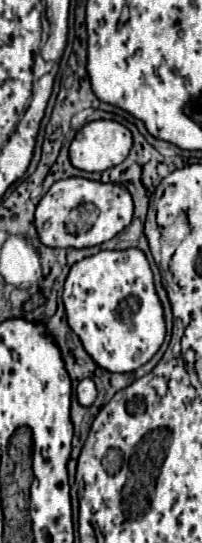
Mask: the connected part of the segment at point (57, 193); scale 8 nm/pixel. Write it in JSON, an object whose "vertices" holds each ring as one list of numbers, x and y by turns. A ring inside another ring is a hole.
{"vertices":[[70,177,70,179,60,179,56,181,48,193,42,197,42,201,36,207,36,231,38,237,44,245,48,247,90,247,90,245,100,245,114,235,118,235,126,225,130,225,134,215,134,203,130,191,120,185,120,183,102,183,94,179,84,179,84,177],[82,203,92,203,98,209,98,219,90,229,70,231,68,219,72,211,82,205]]}

